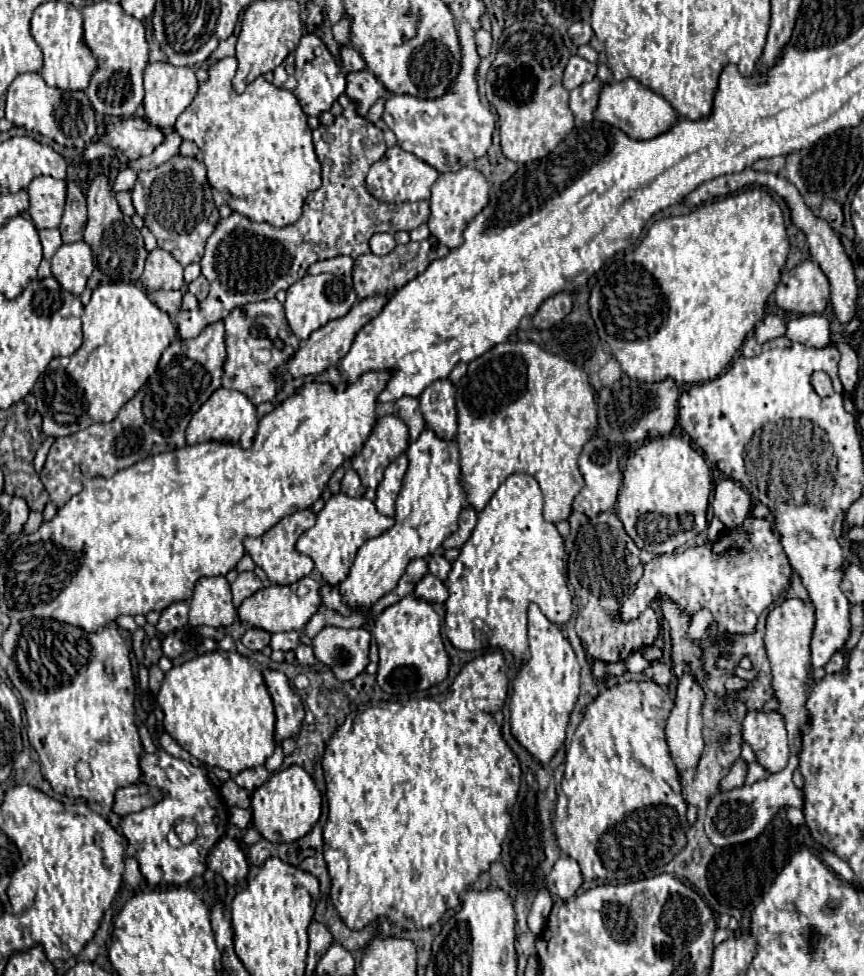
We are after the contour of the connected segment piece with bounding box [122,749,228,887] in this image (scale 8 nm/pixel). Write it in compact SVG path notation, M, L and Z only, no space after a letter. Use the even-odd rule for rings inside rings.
M158 749L154 755L144 753L140 759L140 767L144 781L164 791L162 801L142 809L140 813L126 815L122 819L122 834L130 843L136 845L136 859L140 863L140 873L152 887L184 885L194 877L202 877L206 871L206 857L210 849L214 847L216 841L220 841L226 835L228 827L228 809L216 795L216 791L212 793L208 773L202 767L194 767L190 761L168 755L164 749ZM176 819L190 819L198 825L200 837L196 837L190 845L182 849L174 849L166 841L166 833Z

